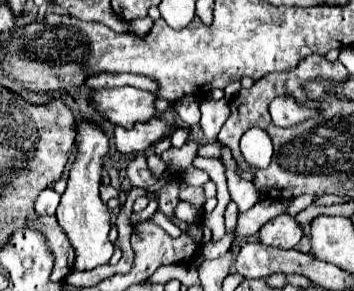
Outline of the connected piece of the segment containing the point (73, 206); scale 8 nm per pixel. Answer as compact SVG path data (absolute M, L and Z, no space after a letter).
M87 119L79 121L75 131L77 131L77 159L69 171L69 183L57 207L57 219L63 231L67 233L71 245L75 247L75 253L77 253L75 269L87 271L87 269L95 269L97 265L109 263L111 255L115 253L115 247L107 237L111 229L109 209L107 205L101 203L99 195L95 195L95 185L99 187L101 183L103 161L109 155L109 137L101 125L97 125L95 121L87 121Z

